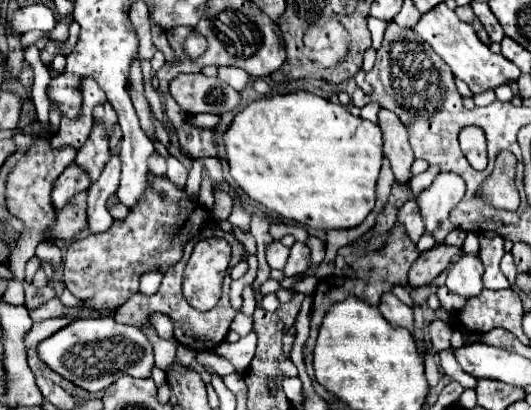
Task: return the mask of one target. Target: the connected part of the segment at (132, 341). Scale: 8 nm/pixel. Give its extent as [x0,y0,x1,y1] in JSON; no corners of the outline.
[38,316,154,392]

